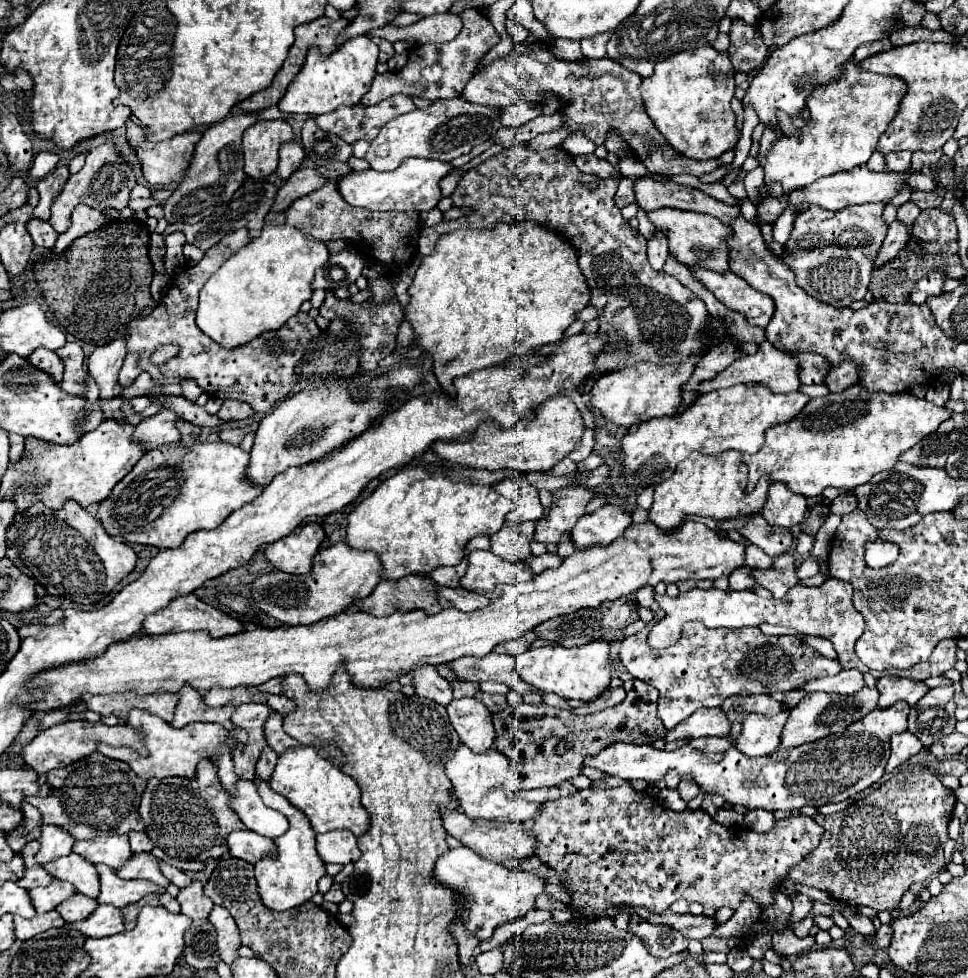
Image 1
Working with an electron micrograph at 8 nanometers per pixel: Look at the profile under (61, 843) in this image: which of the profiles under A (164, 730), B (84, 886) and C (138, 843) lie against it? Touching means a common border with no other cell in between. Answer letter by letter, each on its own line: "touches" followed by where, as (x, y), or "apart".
A: apart
B: touches (57, 858)
C: apart

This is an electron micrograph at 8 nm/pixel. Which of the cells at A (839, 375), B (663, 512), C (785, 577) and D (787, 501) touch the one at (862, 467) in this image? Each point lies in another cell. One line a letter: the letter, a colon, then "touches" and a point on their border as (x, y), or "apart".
A: touches (844, 389)
B: touches (748, 473)
C: apart
D: touches (791, 489)

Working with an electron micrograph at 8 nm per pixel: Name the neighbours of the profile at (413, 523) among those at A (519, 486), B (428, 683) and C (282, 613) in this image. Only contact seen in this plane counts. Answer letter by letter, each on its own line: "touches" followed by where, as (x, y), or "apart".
A: touches (504, 496)
B: apart
C: touches (370, 550)

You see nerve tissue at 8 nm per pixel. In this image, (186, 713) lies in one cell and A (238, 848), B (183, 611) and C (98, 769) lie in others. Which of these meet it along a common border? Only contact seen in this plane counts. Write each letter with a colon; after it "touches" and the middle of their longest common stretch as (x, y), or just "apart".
A: apart
B: apart
C: apart

